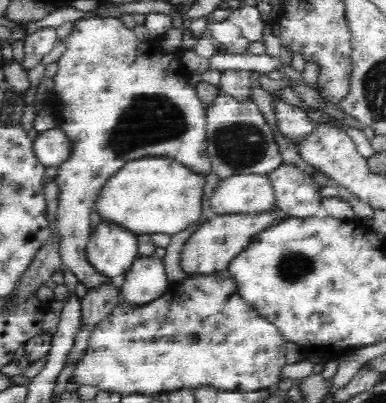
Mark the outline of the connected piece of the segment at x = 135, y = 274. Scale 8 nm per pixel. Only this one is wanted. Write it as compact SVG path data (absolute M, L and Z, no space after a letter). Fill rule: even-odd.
M135 257L123 274L120 295L123 302L143 306L168 292L171 282L166 278L163 259Z

